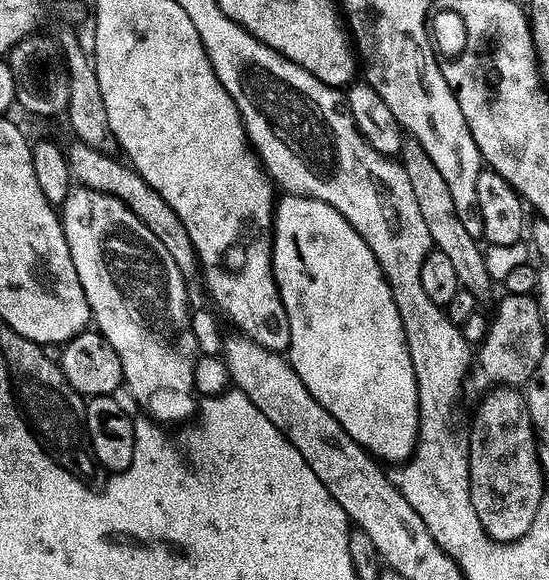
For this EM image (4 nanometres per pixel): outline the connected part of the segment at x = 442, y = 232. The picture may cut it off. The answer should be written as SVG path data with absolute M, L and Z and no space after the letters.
M412 139L402 140L399 160L401 166L407 171L407 179L411 179L411 187L414 189L415 199L419 203L419 212L423 214L423 219L427 222L427 231L431 231L433 248L443 251L443 255L447 255L455 275L459 275L462 289L471 291L471 295L475 295L475 299L479 303L489 300L492 302L495 282L488 274L482 246L479 244L478 238L472 237L463 228L459 214L455 212L455 202L451 199L451 190L447 188L447 183L443 179L442 173L439 172L439 167L435 167L435 163L431 163L431 158L427 155L427 151L423 151L421 144Z

